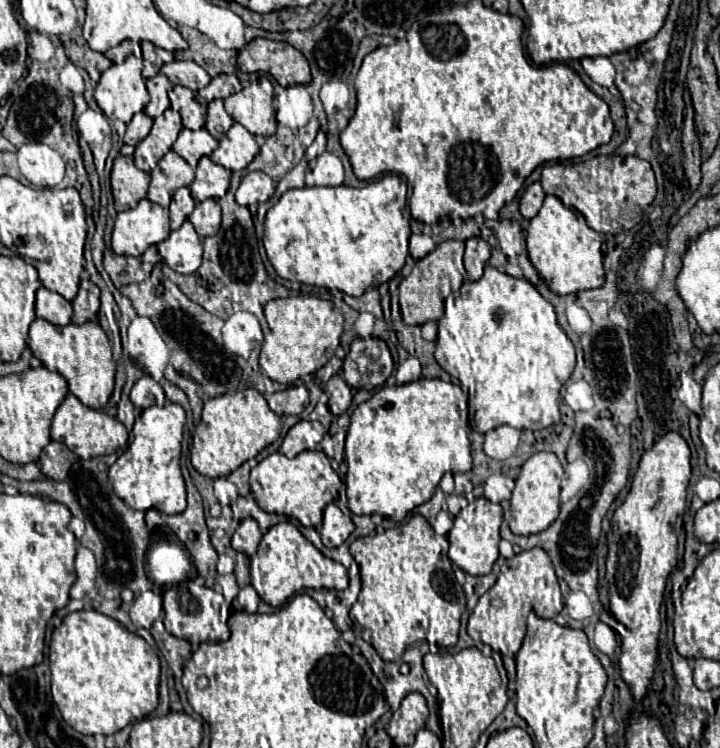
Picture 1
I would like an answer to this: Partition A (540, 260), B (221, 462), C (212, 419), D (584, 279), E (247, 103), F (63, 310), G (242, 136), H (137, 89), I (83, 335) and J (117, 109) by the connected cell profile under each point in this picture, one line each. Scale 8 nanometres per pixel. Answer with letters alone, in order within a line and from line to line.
A D
B C
E
F
G
H J
I

